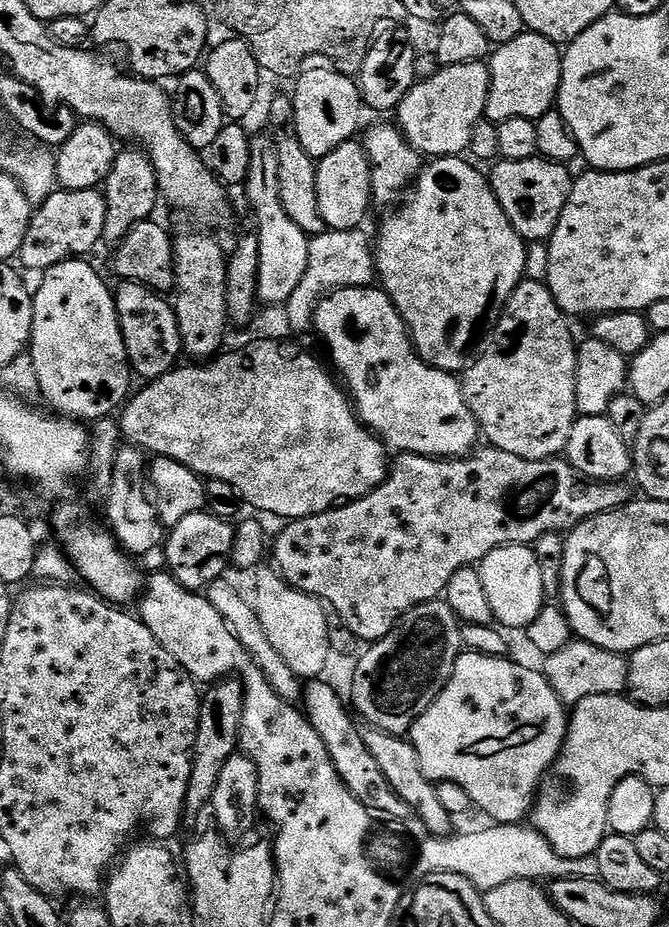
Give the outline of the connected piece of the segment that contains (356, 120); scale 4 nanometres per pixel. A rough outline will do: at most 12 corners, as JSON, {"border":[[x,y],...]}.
{"border":[[306,69],[290,96],[317,162],[361,131],[357,81]]}

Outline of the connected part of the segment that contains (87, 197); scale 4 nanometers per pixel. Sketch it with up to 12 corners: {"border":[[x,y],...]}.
{"border":[[95,188],[52,192],[33,211],[19,267],[42,274],[103,241]]}

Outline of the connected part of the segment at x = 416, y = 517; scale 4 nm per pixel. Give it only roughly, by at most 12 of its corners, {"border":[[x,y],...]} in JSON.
{"border":[[409,452],[283,525],[275,567],[358,639],[458,570],[632,503],[567,459]]}

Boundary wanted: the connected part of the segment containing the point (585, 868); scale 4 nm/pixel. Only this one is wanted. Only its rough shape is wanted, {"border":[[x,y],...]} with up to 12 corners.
{"border":[[492,824],[427,837],[422,872],[481,893],[512,881],[597,879],[536,829]]}

